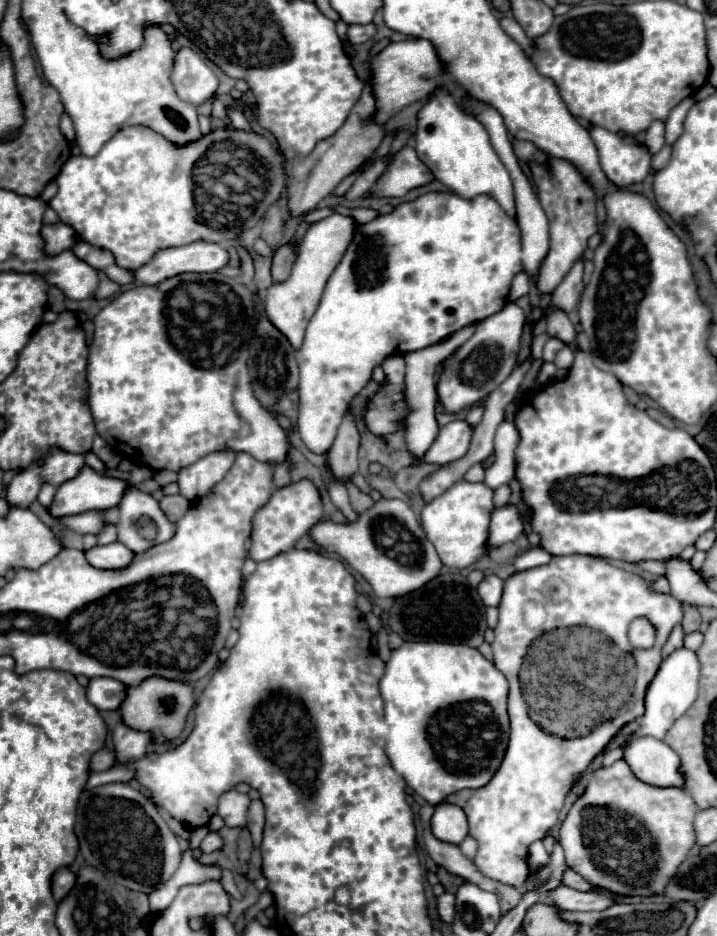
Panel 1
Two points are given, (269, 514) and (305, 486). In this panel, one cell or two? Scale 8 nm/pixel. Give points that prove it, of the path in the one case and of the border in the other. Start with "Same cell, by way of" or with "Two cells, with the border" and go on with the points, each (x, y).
Same cell, by way of (273, 517)

